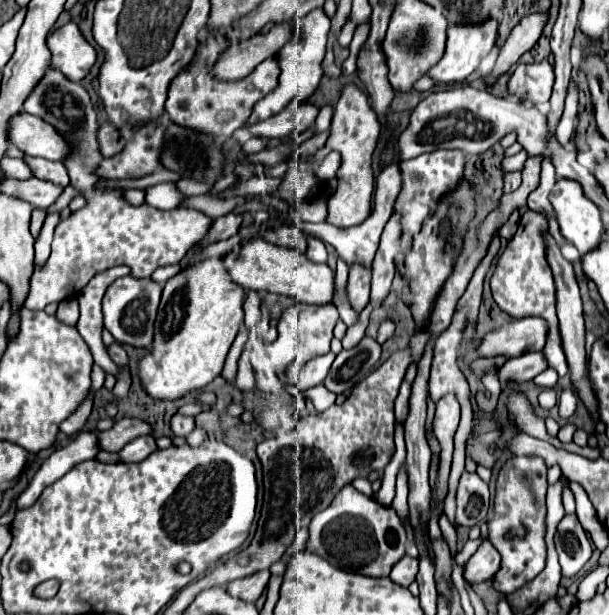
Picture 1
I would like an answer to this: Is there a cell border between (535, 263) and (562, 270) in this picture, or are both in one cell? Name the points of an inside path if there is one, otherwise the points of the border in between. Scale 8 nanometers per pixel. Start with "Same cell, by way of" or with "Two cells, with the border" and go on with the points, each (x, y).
Two cells, with the border (548, 231), (544, 231), (544, 241), (547, 245), (548, 263), (553, 271), (555, 281), (556, 313), (564, 350)

